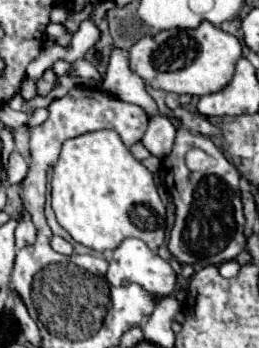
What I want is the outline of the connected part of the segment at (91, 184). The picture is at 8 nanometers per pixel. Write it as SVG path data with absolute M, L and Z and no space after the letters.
M94 131L68 139L62 145L60 157L52 173L52 209L58 223L70 233L76 243L82 243L94 251L116 249L126 237L138 237L148 247L160 247L166 231L166 209L156 191L152 173L126 149L116 131Z

